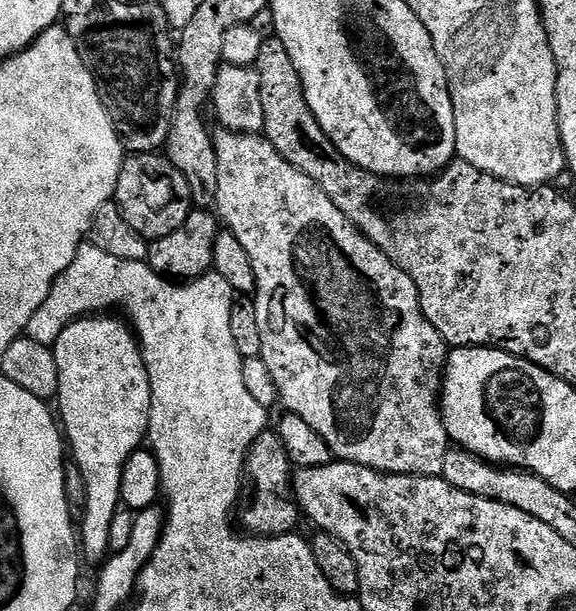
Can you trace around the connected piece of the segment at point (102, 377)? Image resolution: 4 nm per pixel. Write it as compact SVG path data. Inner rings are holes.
M97 313L76 319L62 329L58 341L54 344L58 361L58 419L62 424L71 458L82 471L82 477L86 481L84 516L78 523L80 543L84 546L83 558L88 558L95 565L104 563L109 554L110 520L122 505L122 469L126 461L130 461L132 454L141 450L145 442L152 400L150 377L146 373L146 365L140 352L140 341L123 318L115 318L120 317L112 313Z

